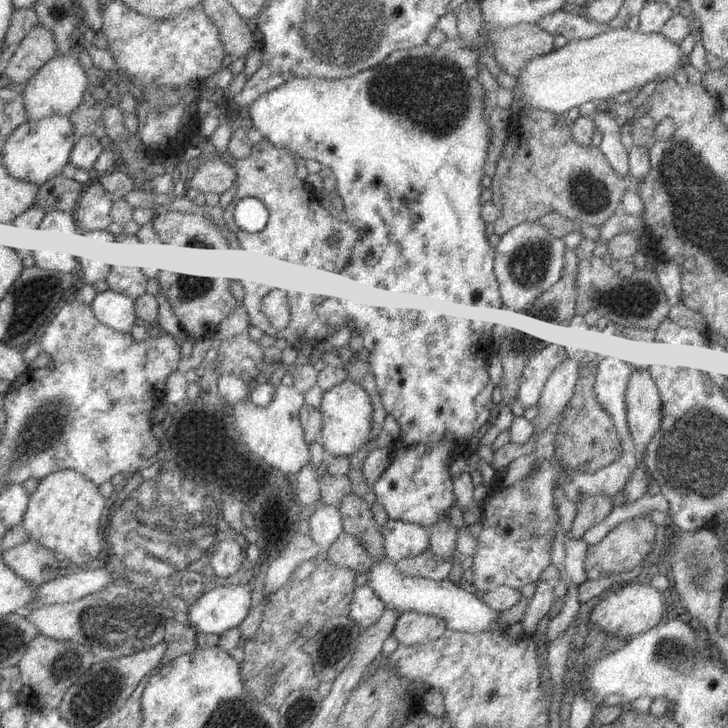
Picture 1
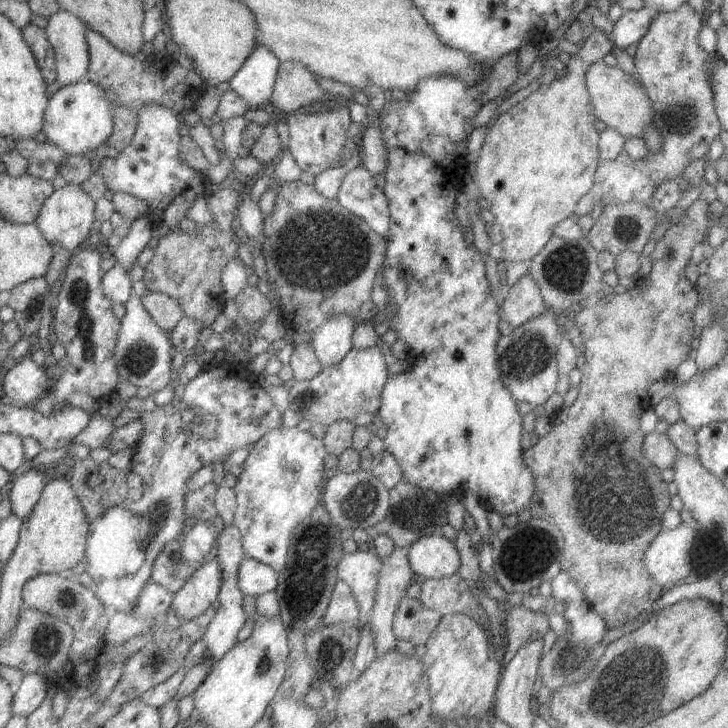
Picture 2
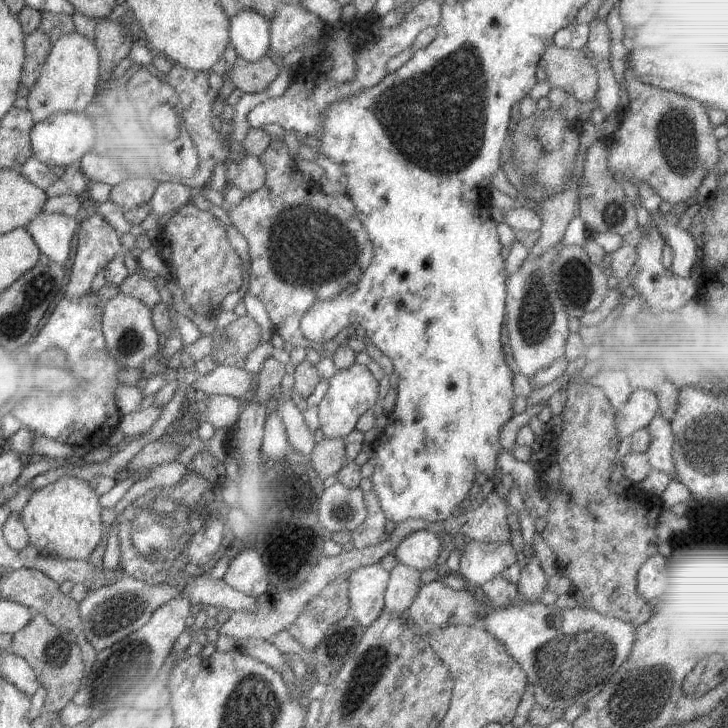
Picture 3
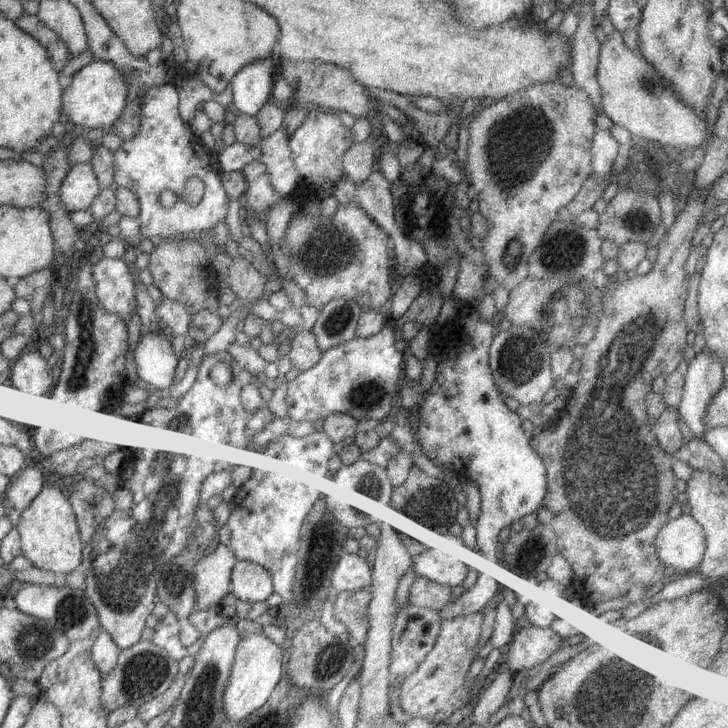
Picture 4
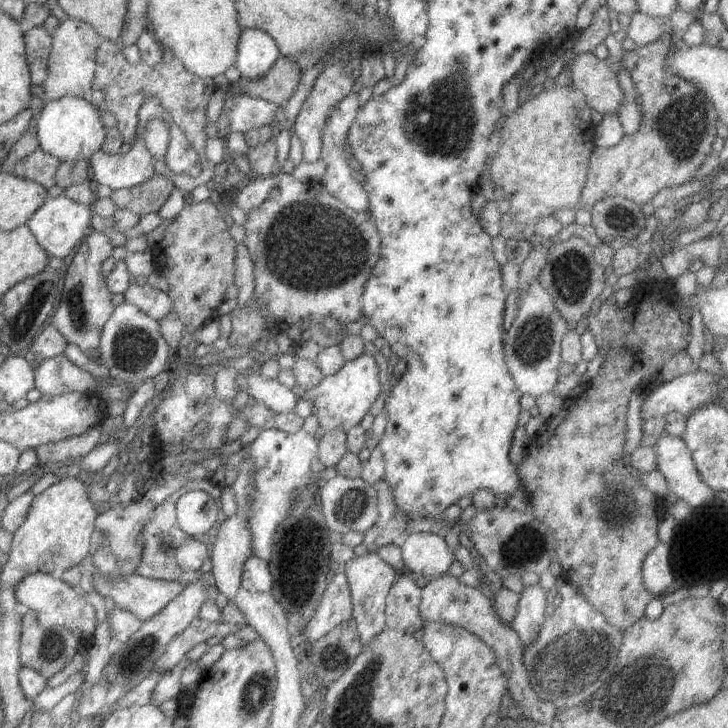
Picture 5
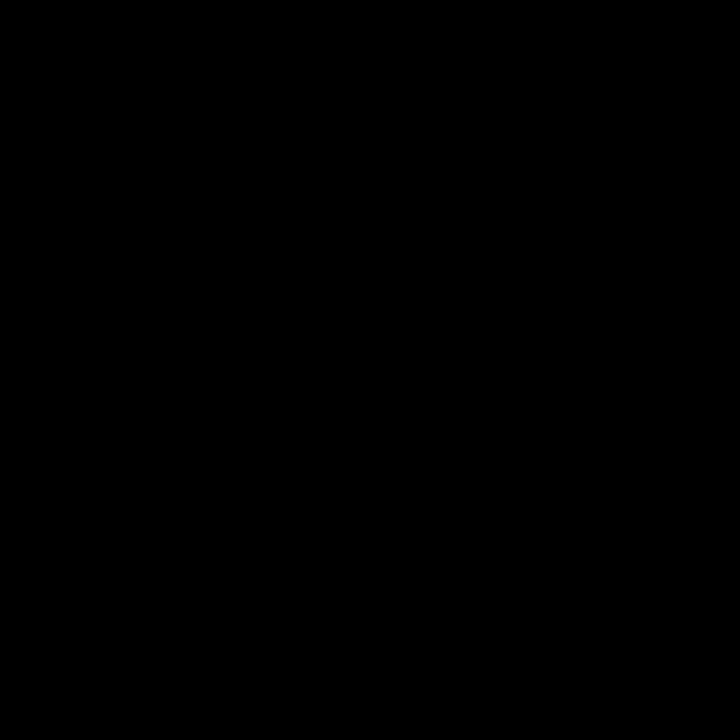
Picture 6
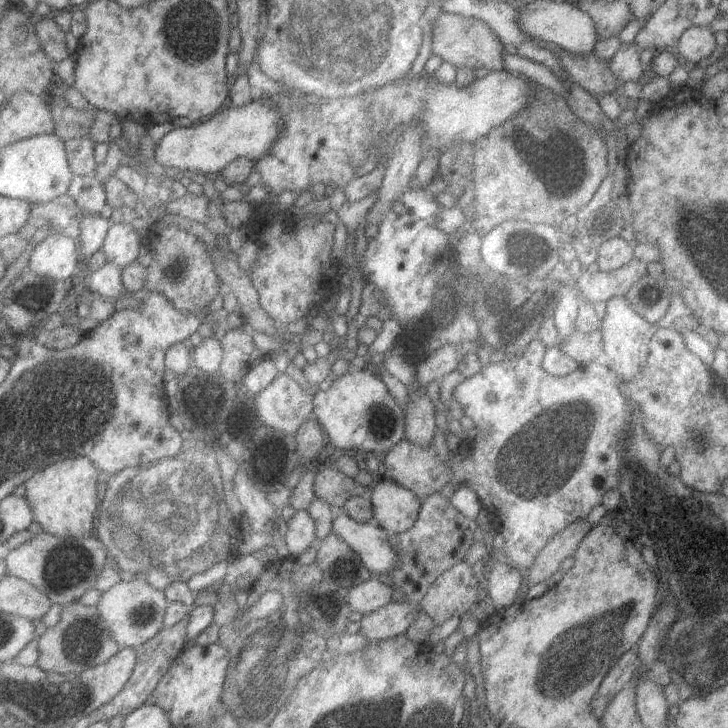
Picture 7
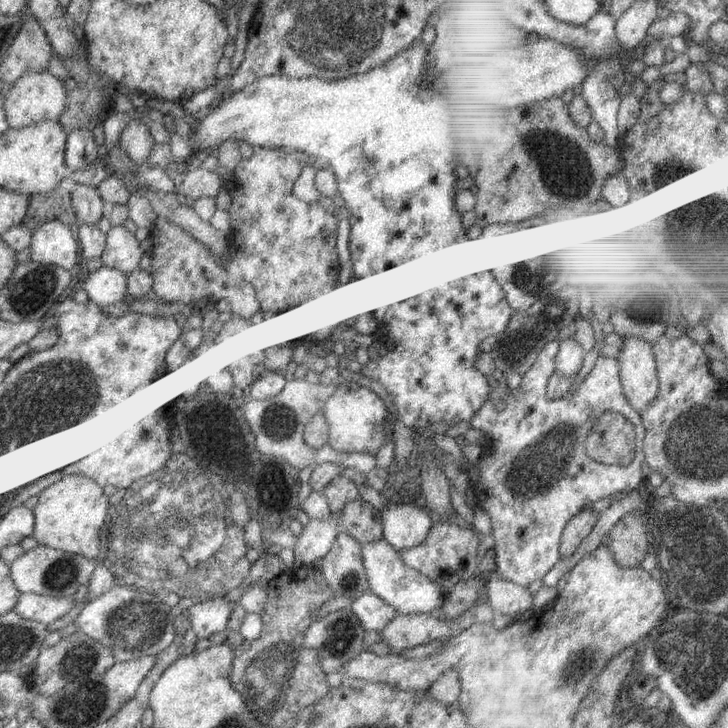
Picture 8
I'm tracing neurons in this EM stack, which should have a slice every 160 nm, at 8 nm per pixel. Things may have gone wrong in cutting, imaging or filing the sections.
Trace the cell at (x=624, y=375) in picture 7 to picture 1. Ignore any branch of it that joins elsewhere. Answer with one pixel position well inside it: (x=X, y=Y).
(x=643, y=409)

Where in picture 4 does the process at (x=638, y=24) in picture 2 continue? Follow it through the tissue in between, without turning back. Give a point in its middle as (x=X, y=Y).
(x=623, y=12)

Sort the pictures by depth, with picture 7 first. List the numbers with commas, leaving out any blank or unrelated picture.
7, 8, 1, 3, 5, 2, 4

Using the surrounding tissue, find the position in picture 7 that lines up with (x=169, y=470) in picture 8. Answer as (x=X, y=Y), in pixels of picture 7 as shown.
(x=164, y=458)

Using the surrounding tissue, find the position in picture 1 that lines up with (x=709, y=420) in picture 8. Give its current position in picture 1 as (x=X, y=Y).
(x=705, y=426)

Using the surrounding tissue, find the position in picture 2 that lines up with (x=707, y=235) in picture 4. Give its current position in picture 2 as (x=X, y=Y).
(x=701, y=250)

